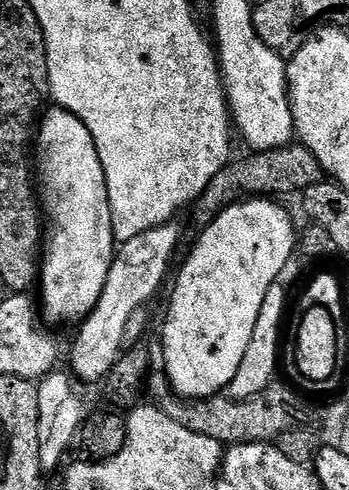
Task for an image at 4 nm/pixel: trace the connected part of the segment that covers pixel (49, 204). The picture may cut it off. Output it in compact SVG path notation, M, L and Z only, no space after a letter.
M59 106L49 107L43 113L38 125L38 135L34 140L34 164L38 169L38 196L46 217L46 243L42 248L42 267L38 281L42 316L45 321L75 325L87 319L98 306L112 262L117 256L118 241L112 225L107 174L90 130L77 116Z

